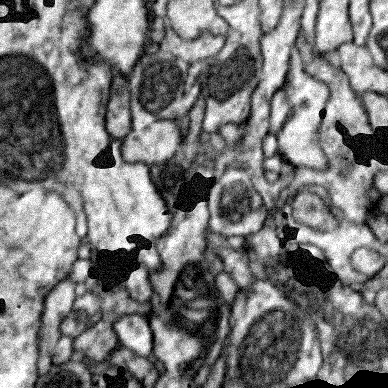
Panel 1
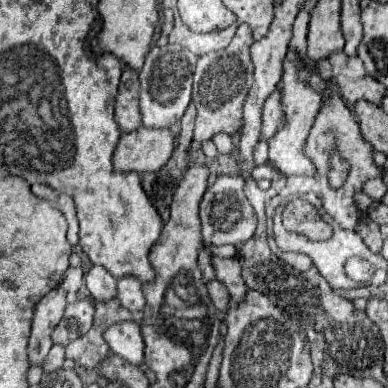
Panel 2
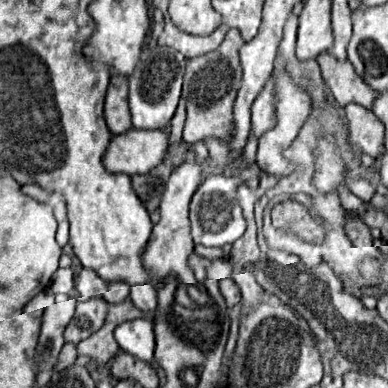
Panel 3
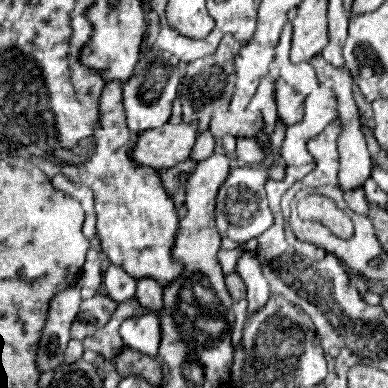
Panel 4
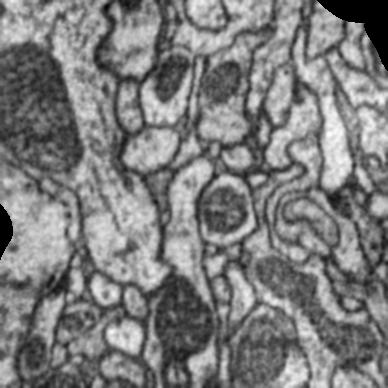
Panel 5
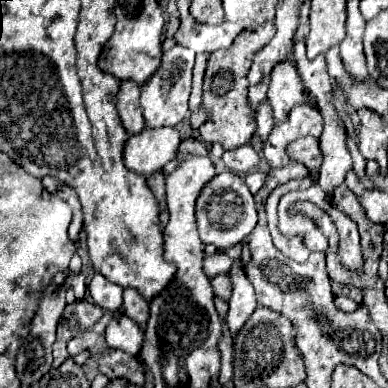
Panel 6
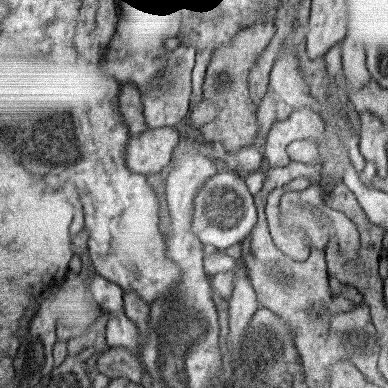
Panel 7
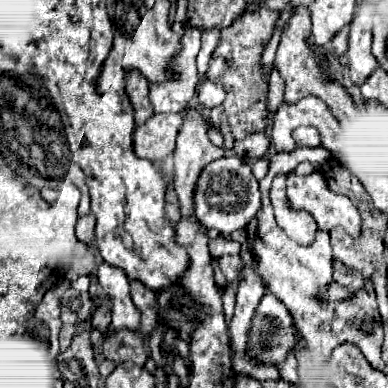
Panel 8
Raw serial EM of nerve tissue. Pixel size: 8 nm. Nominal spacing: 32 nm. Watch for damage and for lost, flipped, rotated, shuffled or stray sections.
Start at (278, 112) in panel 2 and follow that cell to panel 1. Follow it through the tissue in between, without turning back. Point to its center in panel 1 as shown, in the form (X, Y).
(281, 111)

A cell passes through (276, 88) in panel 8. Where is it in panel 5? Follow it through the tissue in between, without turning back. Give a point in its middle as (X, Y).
(265, 128)

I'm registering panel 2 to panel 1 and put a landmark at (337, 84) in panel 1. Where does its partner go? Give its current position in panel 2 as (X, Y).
(328, 93)

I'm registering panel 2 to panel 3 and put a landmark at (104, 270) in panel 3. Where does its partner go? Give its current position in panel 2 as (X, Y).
(115, 269)

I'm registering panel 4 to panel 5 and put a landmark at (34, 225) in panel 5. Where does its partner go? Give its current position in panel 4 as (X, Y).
(50, 220)

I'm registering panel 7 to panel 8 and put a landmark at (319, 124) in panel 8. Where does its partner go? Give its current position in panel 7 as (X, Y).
(314, 139)

